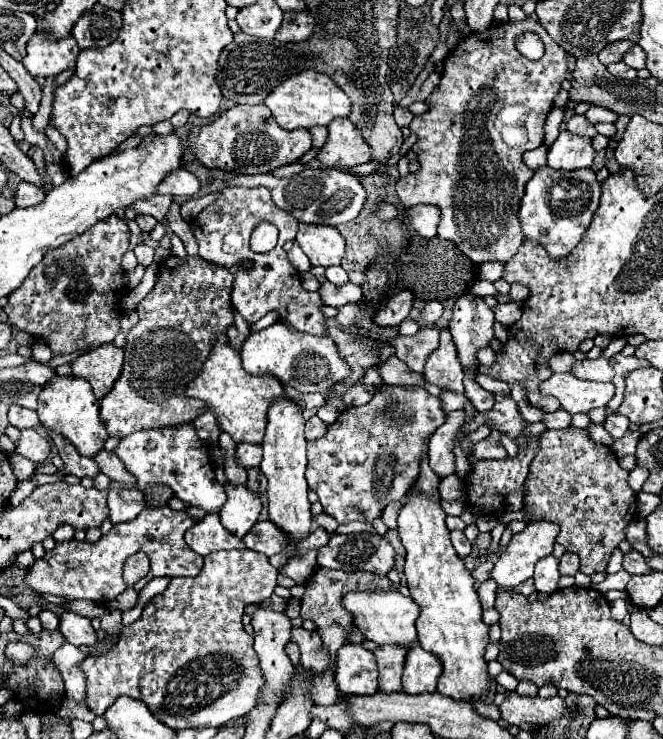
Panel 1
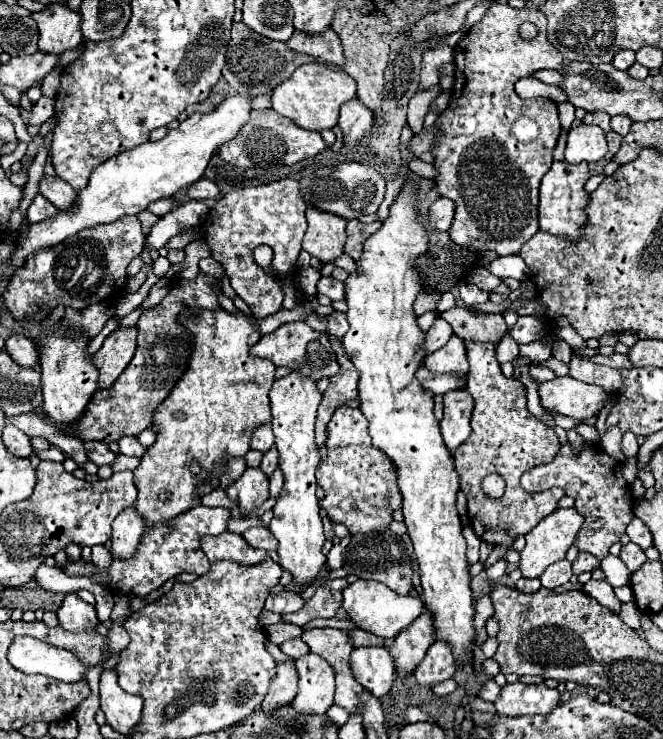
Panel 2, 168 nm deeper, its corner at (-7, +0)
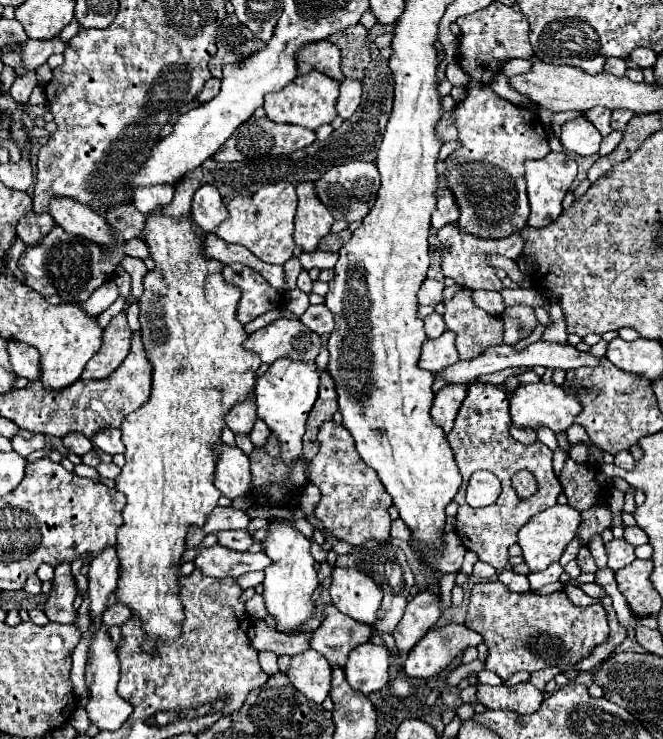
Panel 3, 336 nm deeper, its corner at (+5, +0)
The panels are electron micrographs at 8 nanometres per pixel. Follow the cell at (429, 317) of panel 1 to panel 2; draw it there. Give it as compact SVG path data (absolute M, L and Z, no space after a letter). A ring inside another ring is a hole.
M450 308L440 314L452 328L454 334L460 336L462 340L488 340L488 342L498 342L504 332L506 332L506 322L502 314L472 314L466 308Z

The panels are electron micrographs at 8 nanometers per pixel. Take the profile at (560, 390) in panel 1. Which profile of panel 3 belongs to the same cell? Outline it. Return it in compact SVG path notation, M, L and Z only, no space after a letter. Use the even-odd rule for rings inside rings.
M538 382L538 384L518 386L510 398L510 416L518 428L536 430L540 426L546 426L558 434L558 432L568 430L578 414L580 414L580 402L576 400L576 396L566 394L564 388L556 386L554 382L548 382L548 384Z

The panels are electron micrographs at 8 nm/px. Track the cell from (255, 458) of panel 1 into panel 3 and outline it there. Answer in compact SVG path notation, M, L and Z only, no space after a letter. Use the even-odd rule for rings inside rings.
M248 396L240 404L234 404L226 414L226 424L234 434L248 434L256 422L256 400Z

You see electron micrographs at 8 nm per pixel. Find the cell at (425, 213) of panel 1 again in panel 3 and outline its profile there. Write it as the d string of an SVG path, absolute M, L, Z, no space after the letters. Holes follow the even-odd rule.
M438 188L438 208L432 214L432 226L438 230L448 222L456 222L460 218L460 208L450 188Z

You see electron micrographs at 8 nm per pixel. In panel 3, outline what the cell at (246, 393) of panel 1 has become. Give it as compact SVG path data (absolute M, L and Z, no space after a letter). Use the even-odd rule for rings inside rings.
M162 206L146 216L142 240L146 242L156 266L144 276L144 292L138 306L142 344L152 362L152 392L148 402L128 414L120 426L122 442L126 446L126 464L116 478L116 490L122 492L128 502L122 512L122 526L118 528L116 544L116 556L120 560L116 602L126 604L132 610L132 616L142 622L146 640L140 648L148 654L156 654L158 642L172 642L182 634L184 606L178 598L178 578L182 576L180 566L186 552L188 530L192 526L204 528L204 520L216 508L220 498L220 490L214 486L216 456L210 444L220 440L228 408L254 392L256 370L260 366L260 356L242 346L248 334L236 320L240 288L222 278L222 262L204 256L204 238L194 232L194 226L196 224L190 216L164 216Z

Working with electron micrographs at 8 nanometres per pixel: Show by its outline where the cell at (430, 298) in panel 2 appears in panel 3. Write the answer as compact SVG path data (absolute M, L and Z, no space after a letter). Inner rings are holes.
M428 278L428 280L422 284L420 292L418 292L418 302L420 302L420 306L424 306L424 304L436 306L438 302L442 302L442 292L444 292L444 288L446 288L446 286L444 286L442 282Z

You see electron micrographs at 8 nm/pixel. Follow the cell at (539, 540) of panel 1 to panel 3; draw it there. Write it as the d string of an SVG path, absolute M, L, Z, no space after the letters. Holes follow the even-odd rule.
M552 506L552 508L546 508L544 512L536 514L528 524L522 526L522 530L518 532L518 544L522 548L522 556L530 568L530 572L536 572L536 570L544 570L548 568L548 564L552 562L558 562L562 552L566 550L568 542L576 536L576 530L582 522L582 516L576 508L572 506Z

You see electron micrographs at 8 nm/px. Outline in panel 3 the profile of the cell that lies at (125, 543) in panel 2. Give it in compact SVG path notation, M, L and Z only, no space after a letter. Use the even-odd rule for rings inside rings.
M108 548L108 552L100 552L100 556L92 560L88 570L88 598L92 618L100 618L108 608L108 598L116 590L116 582L120 576L118 568L116 548Z

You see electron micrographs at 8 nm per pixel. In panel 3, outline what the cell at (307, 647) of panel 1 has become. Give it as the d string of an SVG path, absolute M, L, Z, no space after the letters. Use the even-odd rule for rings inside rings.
M330 604L324 610L320 628L312 636L312 648L318 650L332 666L344 666L350 650L362 642L368 642L370 634L372 626L340 614L340 610Z

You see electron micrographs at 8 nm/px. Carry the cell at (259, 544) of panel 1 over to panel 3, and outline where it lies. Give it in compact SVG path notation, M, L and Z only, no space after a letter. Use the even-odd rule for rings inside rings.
M222 530L216 534L218 544L230 548L230 550L248 550L252 546L252 536L248 534L248 530Z

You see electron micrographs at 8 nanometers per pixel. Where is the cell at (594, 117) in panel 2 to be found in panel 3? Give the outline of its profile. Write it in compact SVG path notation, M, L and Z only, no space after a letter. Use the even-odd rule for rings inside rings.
M596 106L596 108L592 108L592 110L588 110L584 116L598 128L598 132L602 134L602 136L608 136L610 132L612 132L612 126L610 126L610 110L608 108L600 108L600 106Z

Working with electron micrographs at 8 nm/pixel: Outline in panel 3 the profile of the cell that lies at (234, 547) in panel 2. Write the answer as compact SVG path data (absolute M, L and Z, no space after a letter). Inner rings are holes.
M220 544L210 548L202 548L196 556L196 568L200 568L206 576L212 578L238 578L250 570L264 570L272 564L272 560L264 554L250 554L250 552L234 552Z

